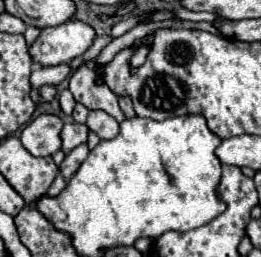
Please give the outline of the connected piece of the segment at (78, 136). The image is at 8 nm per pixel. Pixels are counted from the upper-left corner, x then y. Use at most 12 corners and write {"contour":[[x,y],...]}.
{"contour":[[77,122],[65,124],[61,150],[69,154],[85,144],[89,128]]}

